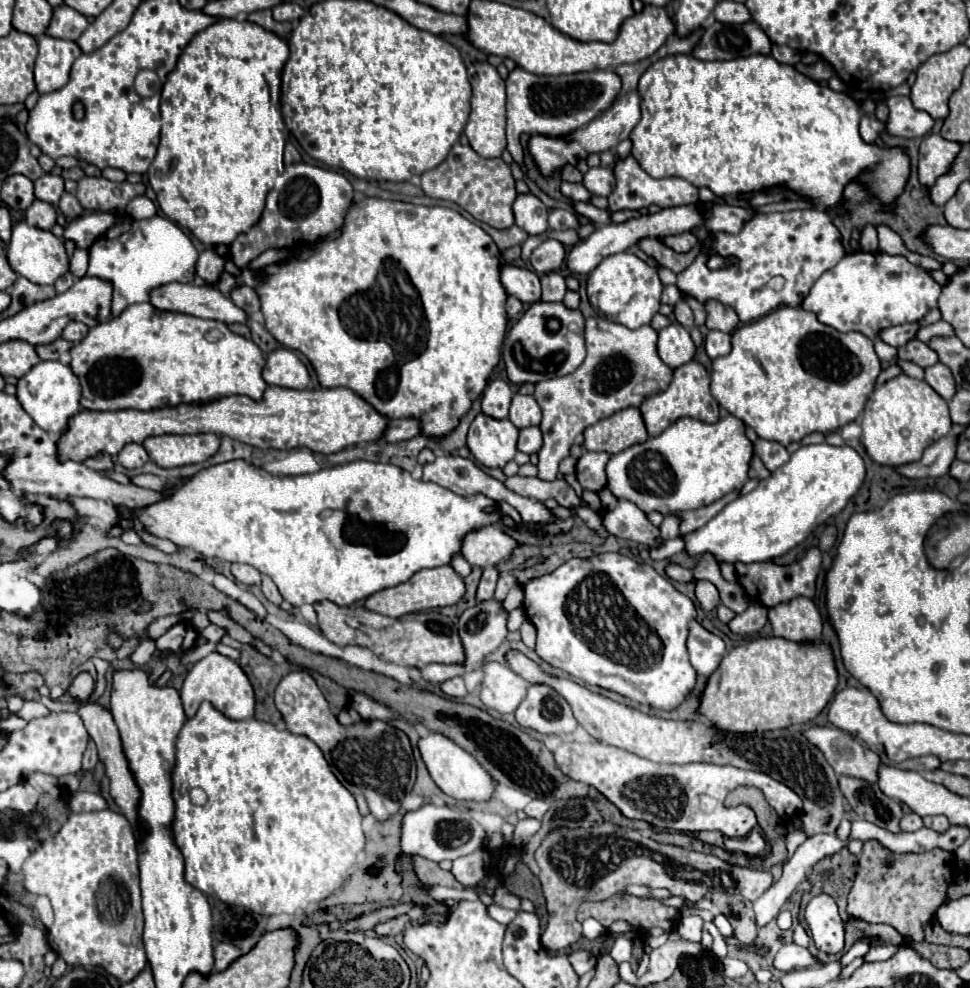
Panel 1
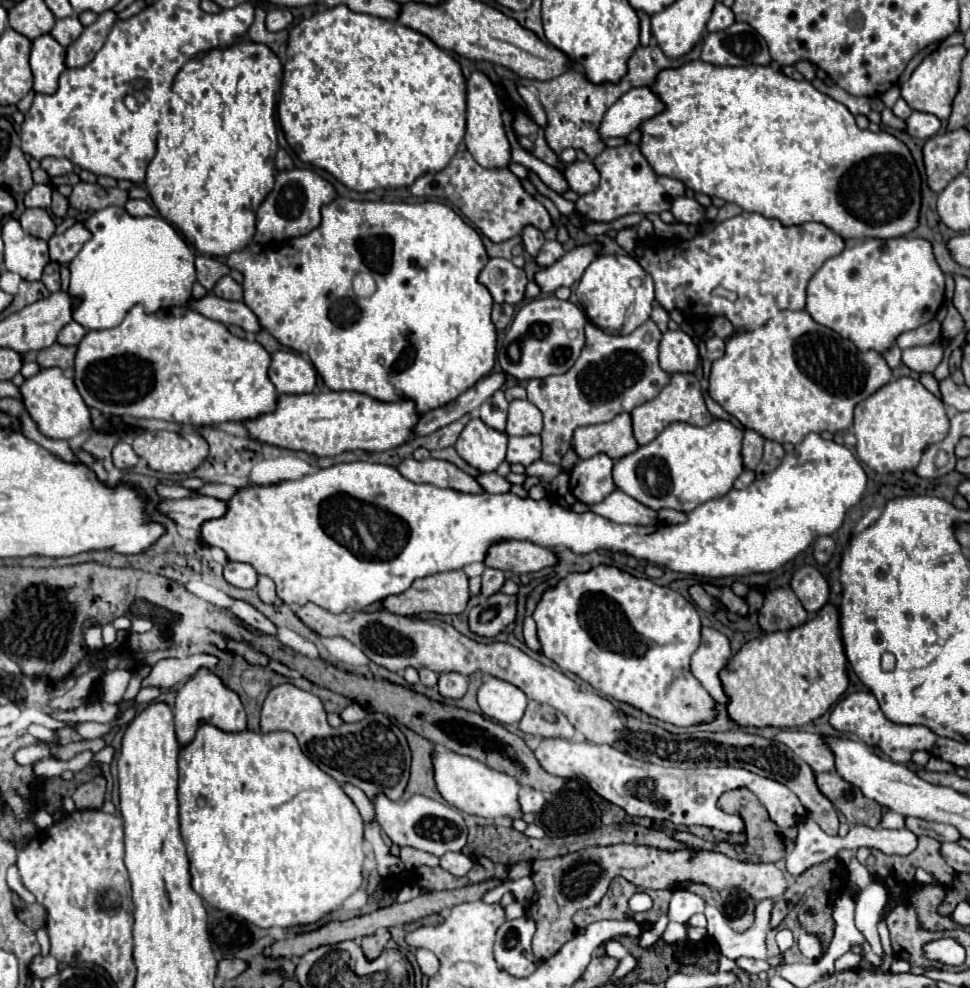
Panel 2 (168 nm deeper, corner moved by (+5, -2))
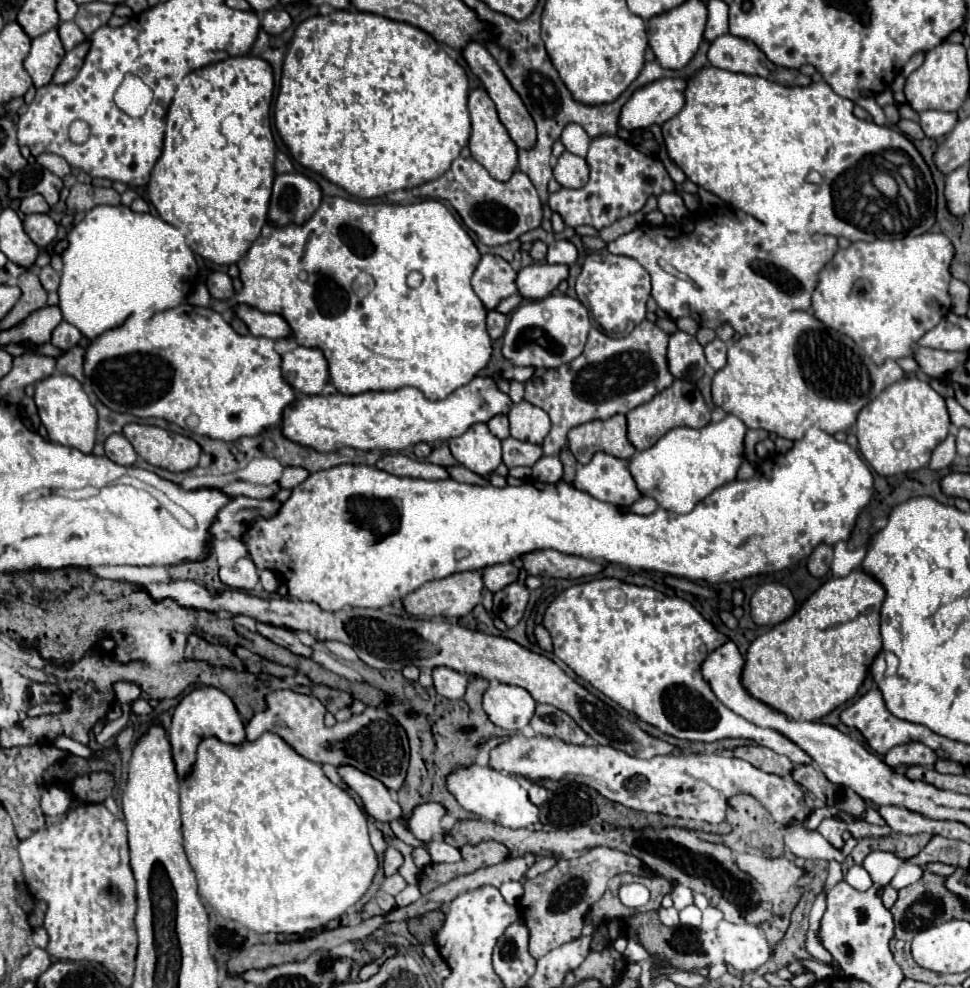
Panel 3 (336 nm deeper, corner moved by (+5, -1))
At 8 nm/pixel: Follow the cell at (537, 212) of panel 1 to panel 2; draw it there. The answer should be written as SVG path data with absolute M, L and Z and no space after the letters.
M527 227L527 229L523 229L523 245L525 245L525 249L527 249L527 253L531 255L531 257L535 257L537 253L539 253L539 249L541 249L541 245L545 243L545 239L543 239L543 233L539 231L539 229L535 229L535 227Z

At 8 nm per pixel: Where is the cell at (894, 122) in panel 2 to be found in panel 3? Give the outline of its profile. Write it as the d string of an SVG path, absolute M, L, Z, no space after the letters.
M901 118L899 122L895 122L895 128L901 130L903 134L911 136L911 138L925 138L923 132L921 132L921 128L919 128L919 124L913 122L913 120L905 120L905 118Z

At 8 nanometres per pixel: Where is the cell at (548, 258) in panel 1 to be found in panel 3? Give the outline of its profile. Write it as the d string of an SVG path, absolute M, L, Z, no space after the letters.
M553 240L549 244L549 264L573 264L577 260L577 248L569 240Z

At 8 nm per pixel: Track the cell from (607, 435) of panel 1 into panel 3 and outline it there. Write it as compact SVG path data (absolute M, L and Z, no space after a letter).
M623 414L575 426L569 432L569 448L581 464L587 464L597 450L623 460L635 454L635 446L627 438L627 420Z

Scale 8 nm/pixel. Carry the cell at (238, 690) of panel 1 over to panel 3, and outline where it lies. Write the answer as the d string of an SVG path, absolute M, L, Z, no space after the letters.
M215 686L195 688L187 696L183 696L183 700L175 706L171 728L169 728L169 742L171 742L173 760L181 778L189 774L195 762L195 748L207 736L217 736L221 742L227 742L227 744L241 744L245 740L245 726L239 718L239 712L233 700Z

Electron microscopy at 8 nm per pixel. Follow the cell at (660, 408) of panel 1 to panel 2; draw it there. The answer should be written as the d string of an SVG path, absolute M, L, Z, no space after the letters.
M675 373L675 375L671 375L671 383L655 399L651 399L651 401L647 401L647 403L643 403L631 411L631 419L633 419L633 433L635 433L637 443L647 445L667 425L671 425L675 421L683 421L689 425L709 425L713 421L713 415L705 407L699 379L693 373L687 373L687 375Z

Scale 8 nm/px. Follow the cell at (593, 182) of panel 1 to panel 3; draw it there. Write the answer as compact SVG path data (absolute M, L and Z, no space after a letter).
M563 152L559 156L557 166L553 168L553 174L563 188L583 188L583 184L587 184L589 168L585 158L579 158L571 152Z

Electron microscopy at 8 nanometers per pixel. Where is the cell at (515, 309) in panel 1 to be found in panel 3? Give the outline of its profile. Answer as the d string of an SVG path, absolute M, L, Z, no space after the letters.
M489 310L487 312L487 330L489 330L489 336L493 340L503 336L505 326L507 326L507 314L503 314L499 310Z

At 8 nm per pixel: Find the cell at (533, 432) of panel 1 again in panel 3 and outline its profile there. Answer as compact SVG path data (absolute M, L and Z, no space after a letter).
M507 438L503 440L503 464L507 468L513 466L533 466L543 456L543 450L539 444Z

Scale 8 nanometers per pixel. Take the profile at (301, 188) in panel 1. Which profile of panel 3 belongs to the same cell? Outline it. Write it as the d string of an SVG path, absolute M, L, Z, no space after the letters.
M279 174L273 182L273 194L269 204L269 224L303 224L321 204L321 188L305 174Z

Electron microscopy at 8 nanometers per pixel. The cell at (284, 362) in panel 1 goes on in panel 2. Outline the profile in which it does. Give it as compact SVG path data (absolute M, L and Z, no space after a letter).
M279 351L271 355L269 379L279 393L311 393L317 383L317 371L301 355Z

